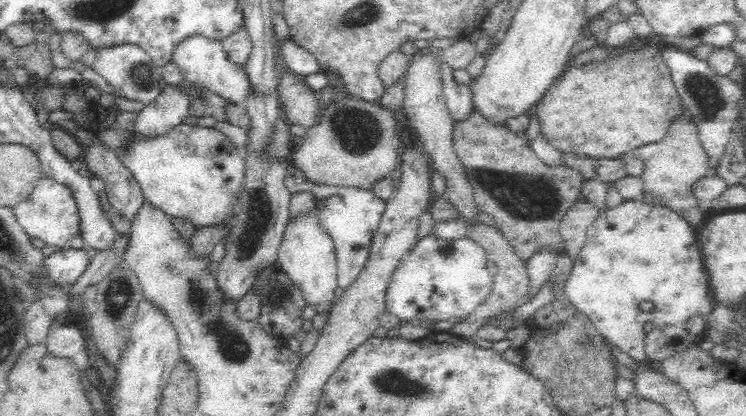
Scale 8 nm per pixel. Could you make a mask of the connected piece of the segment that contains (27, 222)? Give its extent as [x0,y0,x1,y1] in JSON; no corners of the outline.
[12,178,81,250]

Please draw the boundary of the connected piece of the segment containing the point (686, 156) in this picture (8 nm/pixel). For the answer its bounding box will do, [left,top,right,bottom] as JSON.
[636,116,717,232]

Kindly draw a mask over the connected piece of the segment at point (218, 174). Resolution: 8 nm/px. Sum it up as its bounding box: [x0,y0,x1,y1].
[116,124,245,229]

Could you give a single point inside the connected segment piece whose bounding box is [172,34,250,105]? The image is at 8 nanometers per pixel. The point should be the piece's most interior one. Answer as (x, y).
(202, 61)

